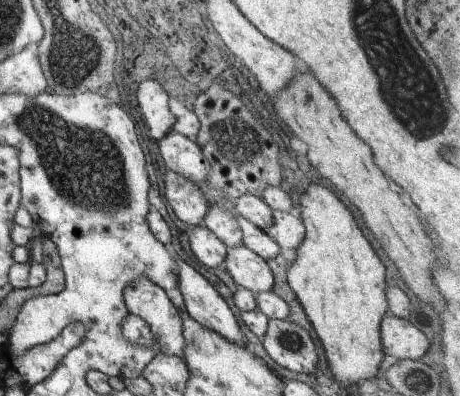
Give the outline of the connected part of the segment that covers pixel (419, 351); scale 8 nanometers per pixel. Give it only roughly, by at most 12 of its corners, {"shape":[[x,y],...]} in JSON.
{"shape":[[408,320],[382,321],[382,353],[398,361],[424,360],[426,335]]}

